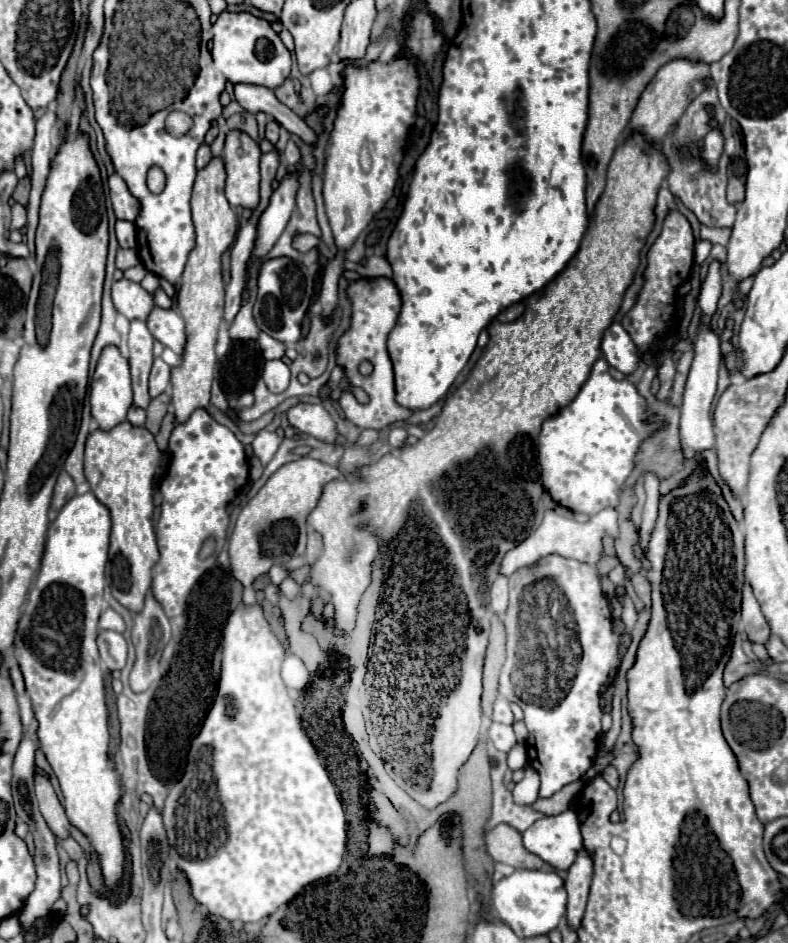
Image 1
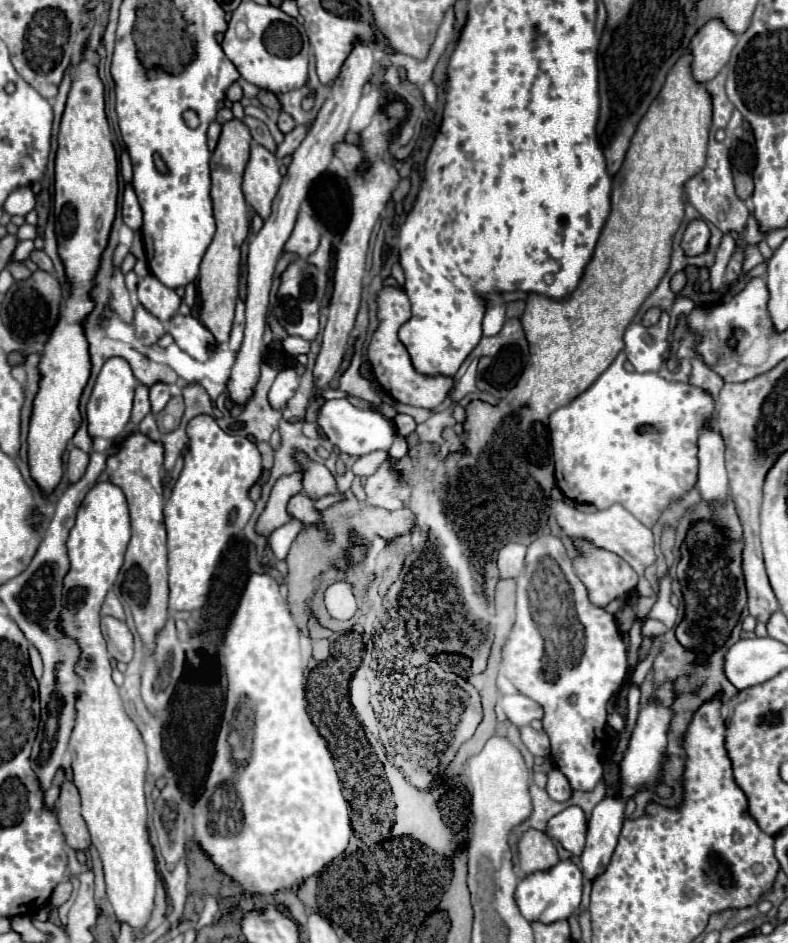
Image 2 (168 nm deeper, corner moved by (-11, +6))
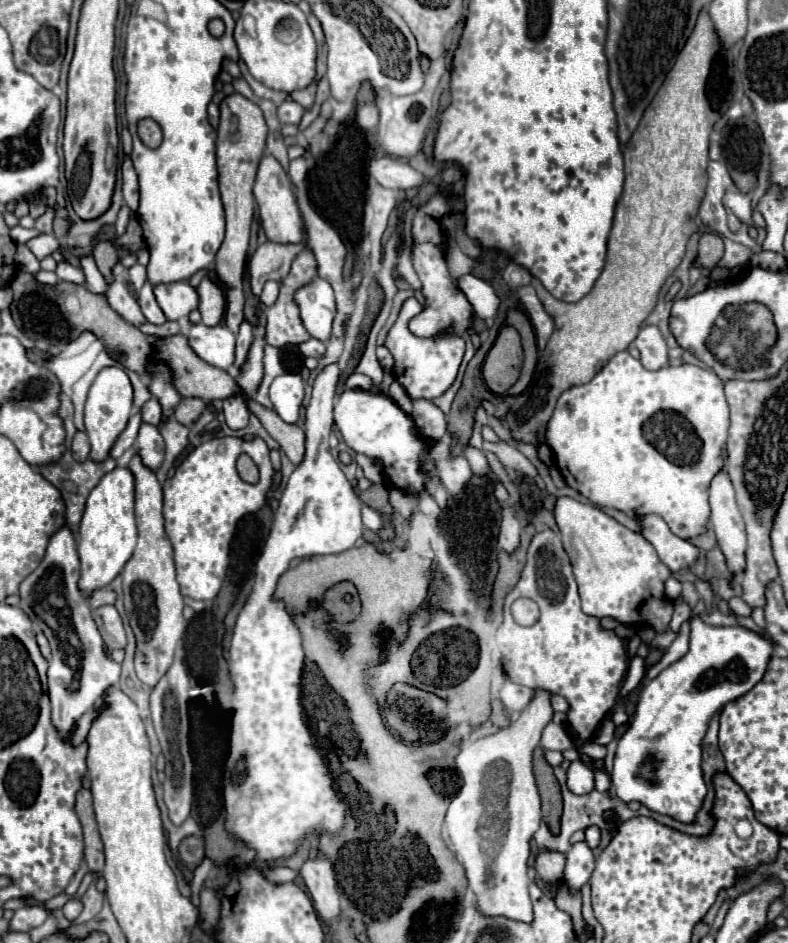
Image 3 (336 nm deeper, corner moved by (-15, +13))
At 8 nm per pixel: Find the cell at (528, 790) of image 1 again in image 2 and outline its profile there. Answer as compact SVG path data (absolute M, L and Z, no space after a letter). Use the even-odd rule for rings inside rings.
M552 768L546 776L548 776L548 784L546 784L544 790L548 792L548 796L552 800L558 800L558 802L568 800L570 794L572 794L572 788L568 786L568 780L564 778L564 774L560 774L560 770Z

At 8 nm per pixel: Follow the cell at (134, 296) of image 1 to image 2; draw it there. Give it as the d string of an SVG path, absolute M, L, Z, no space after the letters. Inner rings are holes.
M148 274L146 278L138 280L138 302L152 312L160 322L168 322L172 314L178 312L178 306L182 298L168 286L164 286L154 274Z

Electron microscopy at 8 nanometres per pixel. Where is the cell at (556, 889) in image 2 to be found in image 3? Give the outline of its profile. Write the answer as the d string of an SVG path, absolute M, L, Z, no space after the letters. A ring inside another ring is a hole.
M586 841L574 843L570 851L566 853L566 873L564 883L570 887L570 891L580 891L584 883L588 883L590 875L594 871L594 855L592 849L586 845Z

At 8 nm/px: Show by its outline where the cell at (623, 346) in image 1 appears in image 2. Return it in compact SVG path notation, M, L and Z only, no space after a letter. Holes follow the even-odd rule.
M662 312L658 324L646 328L642 324L630 324L624 332L624 354L636 368L636 372L658 372L662 366L662 354L668 348L668 312Z

